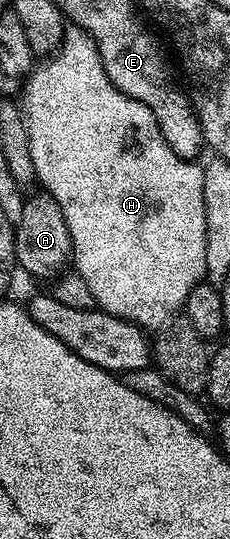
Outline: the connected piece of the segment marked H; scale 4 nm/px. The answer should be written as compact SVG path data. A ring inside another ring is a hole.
M64 30L63 42L60 43L58 51L46 61L40 62L31 74L26 76L23 85L21 110L25 116L29 152L32 153L36 180L47 186L44 187L46 194L53 196L57 205L61 205L61 213L65 213L65 225L69 225L74 270L78 271L81 277L85 277L85 285L89 285L89 293L93 293L98 310L108 311L111 315L130 323L136 323L144 329L162 327L182 308L191 290L197 284L204 282L207 273L205 265L207 218L205 217L203 167L198 162L177 157L177 153L173 153L173 149L165 141L165 137L157 125L157 117L153 117L153 109L149 109L149 105L141 105L141 101L121 93L113 85L113 81L109 81L95 42L85 31Z

